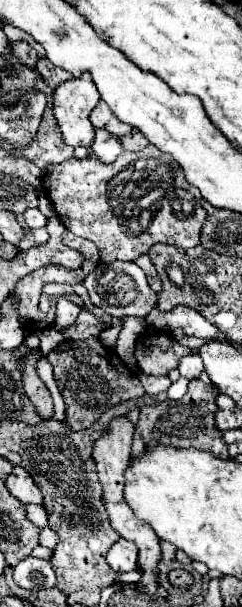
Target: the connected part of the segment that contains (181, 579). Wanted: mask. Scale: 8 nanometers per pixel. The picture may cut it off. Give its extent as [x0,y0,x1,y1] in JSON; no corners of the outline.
[167,570,193,590]

